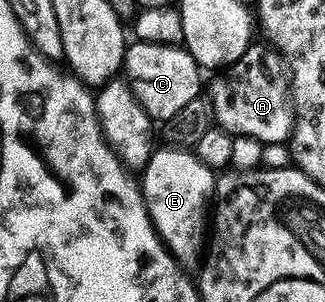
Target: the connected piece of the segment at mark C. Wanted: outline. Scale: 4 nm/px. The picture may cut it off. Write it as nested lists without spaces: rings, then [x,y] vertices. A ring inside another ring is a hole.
[[[139,39],[133,42],[133,45],[131,42],[125,48],[122,66],[130,80],[132,90],[151,118],[157,122],[170,119],[172,121],[186,103],[201,96],[201,65],[180,45],[165,45],[159,41]]]

